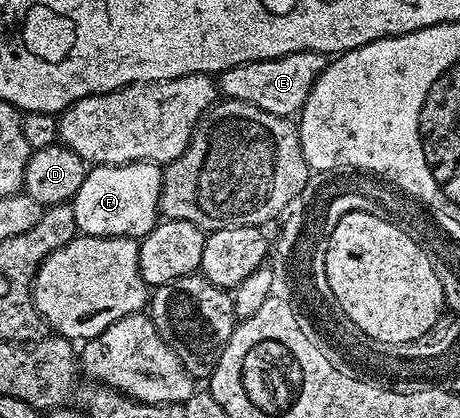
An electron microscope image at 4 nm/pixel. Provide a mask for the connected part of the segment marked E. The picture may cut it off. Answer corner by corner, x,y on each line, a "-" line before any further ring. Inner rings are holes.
296,52
270,60
253,60
220,73
219,92
222,97
259,106
259,110
267,110
267,114
293,118
307,102
326,63
327,56
323,52

